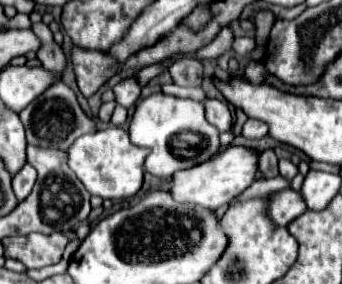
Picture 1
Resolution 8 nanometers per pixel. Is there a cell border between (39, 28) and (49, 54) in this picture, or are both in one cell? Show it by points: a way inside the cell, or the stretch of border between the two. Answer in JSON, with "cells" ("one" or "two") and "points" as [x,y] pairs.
{"cells":"one","points":[[48,52]]}

